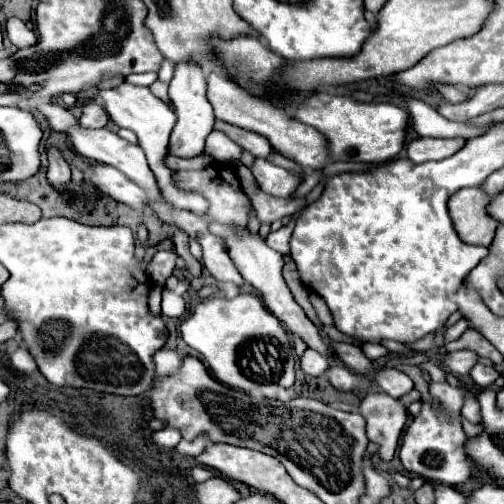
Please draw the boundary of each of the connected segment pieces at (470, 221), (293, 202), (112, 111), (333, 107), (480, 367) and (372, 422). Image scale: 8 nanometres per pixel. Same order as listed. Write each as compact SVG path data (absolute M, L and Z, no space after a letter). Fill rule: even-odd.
M483 187L459 189L449 199L449 215L455 223L459 237L469 245L483 245L489 247L493 243L491 235L495 237L499 221L493 221L487 213L487 205L493 197L485 193Z
M237 165L235 175L239 175L241 189L243 189L243 193L247 193L247 197L255 205L255 211L257 211L261 223L273 223L275 219L293 215L295 211L305 207L305 199L291 199L291 197L283 199L283 197L271 197L271 195L263 193L259 189L253 173L245 165Z
M121 83L119 87L115 89L109 89L109 91L99 91L99 97L103 101L103 107L105 111L109 113L111 121L117 123L119 127L125 127L125 129L131 129L137 139L139 139L139 145L143 147L147 159L149 159L149 167L151 171L155 173L157 177L157 183L163 191L163 195L169 199L169 203L173 207L181 207L181 209L189 209L191 213L197 213L197 215L205 215L207 209L209 209L209 203L205 201L205 197L201 197L201 193L193 193L193 191L185 191L185 189L179 189L175 185L175 171L171 171L165 163L167 155L169 155L169 135L175 127L175 113L159 99L155 97L147 87L137 87L137 85L131 85L131 83Z
M315 93L293 115L295 119L315 127L329 139L331 161L363 161L383 163L391 161L405 145L409 113L391 103L359 103L351 97Z
M477 363L477 365L473 367L473 371L471 371L471 377L473 377L473 381L475 381L477 385L489 387L489 385L493 385L493 381L499 377L499 373L497 373L495 367L491 367L491 365Z
M369 393L359 405L359 413L367 421L369 441L379 443L377 453L383 461L391 461L407 423L407 407L387 393Z

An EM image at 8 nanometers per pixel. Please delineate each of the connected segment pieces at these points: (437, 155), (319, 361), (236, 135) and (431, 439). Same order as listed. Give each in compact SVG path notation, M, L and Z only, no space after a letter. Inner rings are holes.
M421 137L409 143L407 147L407 157L413 163L425 163L425 161L441 161L445 157L455 155L461 147L465 145L463 137L457 139L431 139L431 137Z
M307 349L307 351L303 353L303 357L301 357L301 367L303 367L303 371L305 371L307 375L319 377L319 375L323 375L323 373L327 371L329 359L327 359L325 355L317 353L315 349Z
M215 121L215 131L225 133L229 139L233 139L237 145L241 145L245 151L249 151L253 157L261 157L265 159L271 153L271 145L269 141L265 141L265 137L261 137L259 133L253 131L245 131L237 125L229 125L227 121Z
M423 403L421 413L411 421L407 427L403 439L399 457L407 471L417 473L425 479L441 481L447 485L461 485L471 477L471 463L467 461L467 455L463 451L467 435L463 433L463 427L459 421L453 421L441 413L437 413L433 407Z

